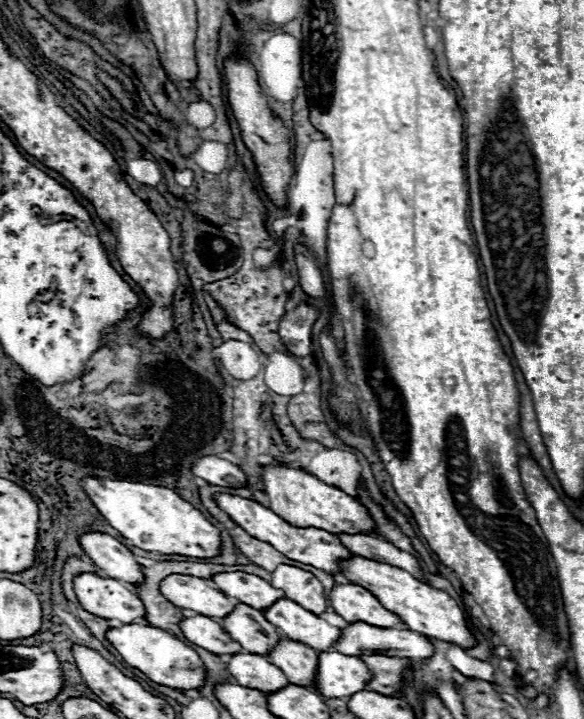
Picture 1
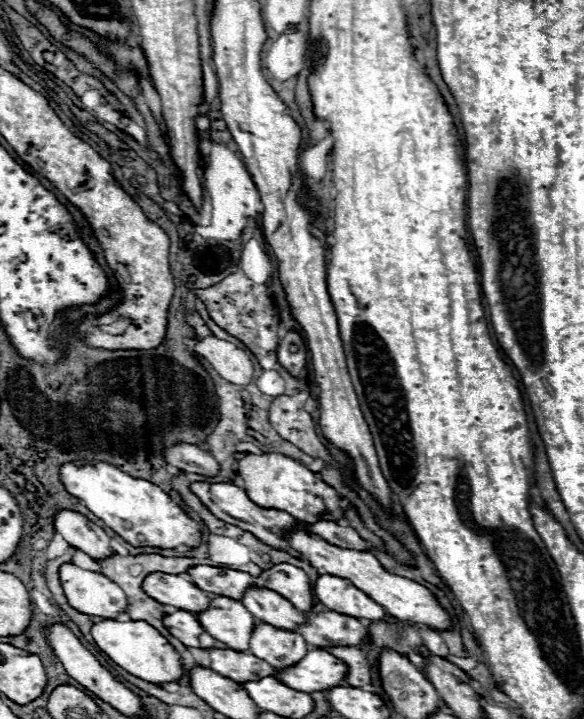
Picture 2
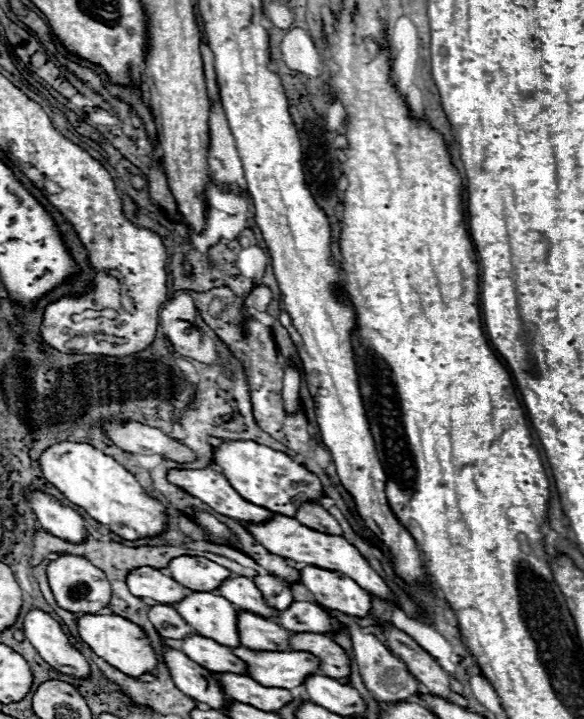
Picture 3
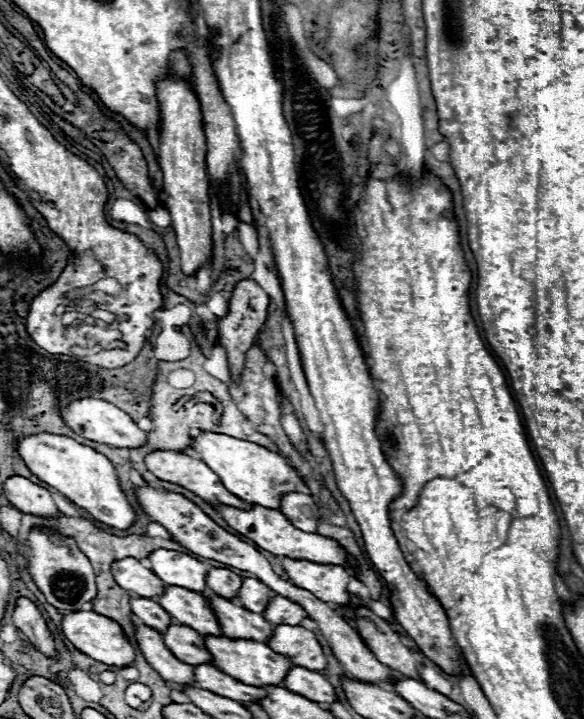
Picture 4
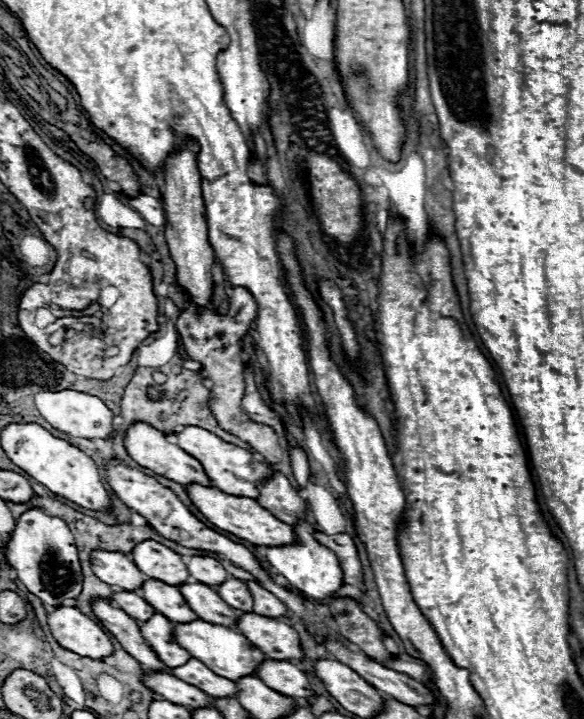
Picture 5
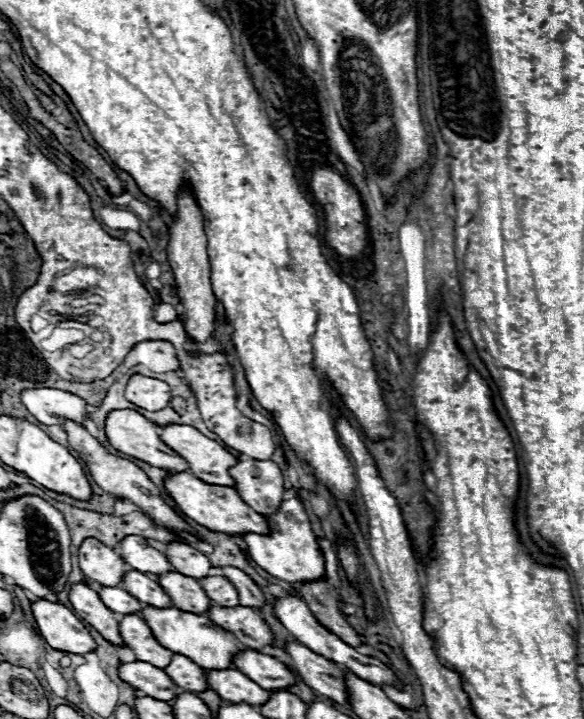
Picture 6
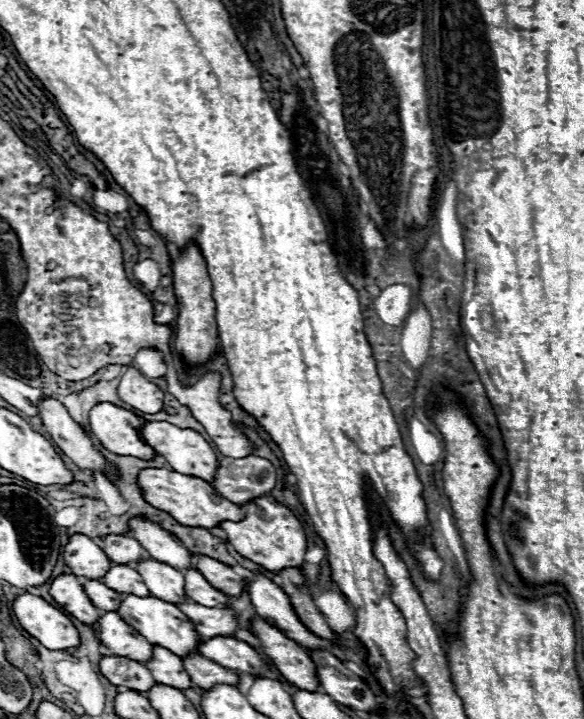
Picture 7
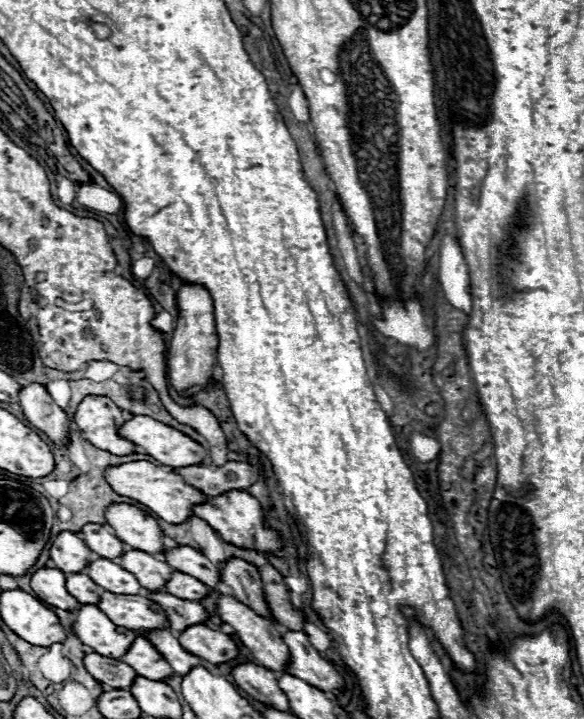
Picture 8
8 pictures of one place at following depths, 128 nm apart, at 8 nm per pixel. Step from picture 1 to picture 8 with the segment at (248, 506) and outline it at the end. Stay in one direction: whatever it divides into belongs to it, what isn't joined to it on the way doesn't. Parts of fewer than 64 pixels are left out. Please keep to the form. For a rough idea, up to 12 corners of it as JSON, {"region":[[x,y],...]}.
{"region":[[86,396],[74,422],[96,448],[114,456],[136,446],[118,436],[122,410],[110,398]]}

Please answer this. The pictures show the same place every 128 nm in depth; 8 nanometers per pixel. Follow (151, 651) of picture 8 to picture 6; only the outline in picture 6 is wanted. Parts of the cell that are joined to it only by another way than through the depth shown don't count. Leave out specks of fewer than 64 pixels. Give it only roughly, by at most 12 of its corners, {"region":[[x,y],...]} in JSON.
{"region":[[182,654],[164,668],[186,692],[210,690],[206,670]]}

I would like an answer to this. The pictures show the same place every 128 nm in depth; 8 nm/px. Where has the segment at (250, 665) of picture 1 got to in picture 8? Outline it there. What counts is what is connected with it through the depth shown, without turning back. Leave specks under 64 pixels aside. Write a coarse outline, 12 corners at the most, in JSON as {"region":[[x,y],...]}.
{"region":[[98,606],[76,612],[76,636],[108,658],[122,658],[136,634]]}

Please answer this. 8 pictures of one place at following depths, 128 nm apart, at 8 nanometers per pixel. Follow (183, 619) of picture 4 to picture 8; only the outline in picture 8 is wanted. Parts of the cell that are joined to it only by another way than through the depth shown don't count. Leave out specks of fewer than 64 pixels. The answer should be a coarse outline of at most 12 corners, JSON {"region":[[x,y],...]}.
{"region":[[108,558],[84,572],[108,592],[142,592],[128,570]]}

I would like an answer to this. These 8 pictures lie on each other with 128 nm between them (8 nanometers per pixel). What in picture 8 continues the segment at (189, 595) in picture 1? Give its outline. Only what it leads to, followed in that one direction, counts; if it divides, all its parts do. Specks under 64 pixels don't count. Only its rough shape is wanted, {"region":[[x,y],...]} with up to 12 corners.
{"region":[[76,532],[52,540],[50,558],[64,574],[88,566],[90,548]]}

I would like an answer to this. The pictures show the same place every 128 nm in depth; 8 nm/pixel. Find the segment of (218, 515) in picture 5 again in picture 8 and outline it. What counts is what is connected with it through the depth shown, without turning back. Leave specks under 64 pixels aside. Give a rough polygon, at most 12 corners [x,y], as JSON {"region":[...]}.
{"region":[[144,462],[108,468],[114,492],[170,524],[206,494],[174,470]]}

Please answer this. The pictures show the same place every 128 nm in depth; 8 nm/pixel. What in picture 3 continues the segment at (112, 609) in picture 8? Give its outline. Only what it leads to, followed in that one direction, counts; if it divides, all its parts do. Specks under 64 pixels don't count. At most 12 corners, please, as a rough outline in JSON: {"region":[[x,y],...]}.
{"region":[[232,652],[264,686],[298,688],[320,672],[310,652]]}

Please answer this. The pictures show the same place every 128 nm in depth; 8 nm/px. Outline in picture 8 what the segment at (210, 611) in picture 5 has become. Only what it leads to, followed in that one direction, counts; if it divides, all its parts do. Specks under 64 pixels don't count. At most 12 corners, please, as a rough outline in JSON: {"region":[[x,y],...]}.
{"region":[[128,550],[120,566],[142,588],[166,592],[172,566],[142,550]]}

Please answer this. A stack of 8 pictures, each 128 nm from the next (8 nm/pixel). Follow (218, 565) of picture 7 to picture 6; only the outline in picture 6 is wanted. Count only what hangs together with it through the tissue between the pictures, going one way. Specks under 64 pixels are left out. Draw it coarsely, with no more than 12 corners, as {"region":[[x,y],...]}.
{"region":[[226,566],[226,576],[236,586],[240,604],[262,608],[266,596],[242,570]]}

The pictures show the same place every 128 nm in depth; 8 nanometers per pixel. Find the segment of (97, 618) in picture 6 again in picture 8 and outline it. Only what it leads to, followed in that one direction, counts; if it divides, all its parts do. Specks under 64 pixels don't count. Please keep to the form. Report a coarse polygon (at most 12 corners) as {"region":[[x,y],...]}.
{"region":[[58,568],[36,570],[30,584],[38,598],[76,612],[82,604],[66,590]]}

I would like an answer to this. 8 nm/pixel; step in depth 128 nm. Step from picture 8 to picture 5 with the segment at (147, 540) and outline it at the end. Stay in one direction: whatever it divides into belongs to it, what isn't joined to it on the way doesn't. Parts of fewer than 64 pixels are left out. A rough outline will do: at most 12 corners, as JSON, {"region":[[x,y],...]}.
{"region":[[192,556],[188,572],[212,588],[230,576],[218,560]]}

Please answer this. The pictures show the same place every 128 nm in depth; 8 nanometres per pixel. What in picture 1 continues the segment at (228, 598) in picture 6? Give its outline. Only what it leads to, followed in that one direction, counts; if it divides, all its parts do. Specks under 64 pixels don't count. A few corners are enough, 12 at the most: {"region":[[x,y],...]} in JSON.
{"region":[[280,564],[270,584],[314,614],[326,610],[324,586],[312,572]]}

